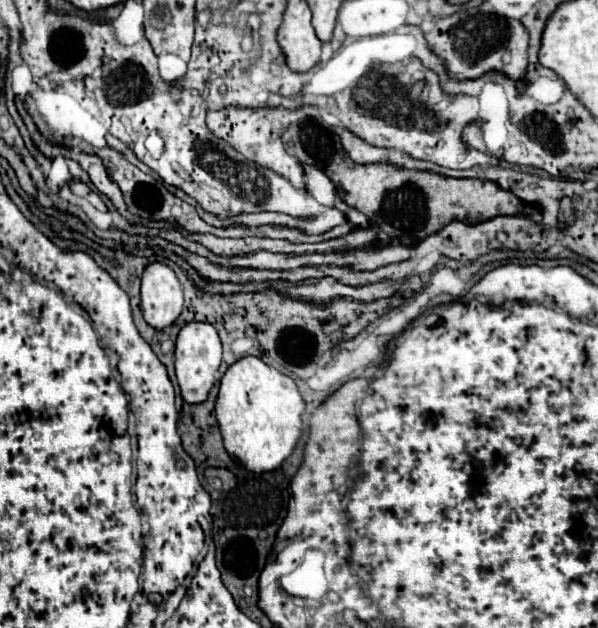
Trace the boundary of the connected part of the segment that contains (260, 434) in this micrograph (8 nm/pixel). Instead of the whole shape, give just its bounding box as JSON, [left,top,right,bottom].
[216,355,304,471]

